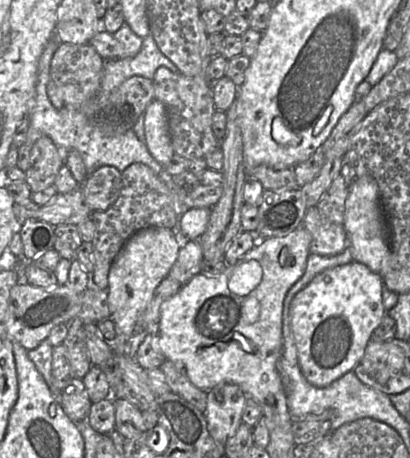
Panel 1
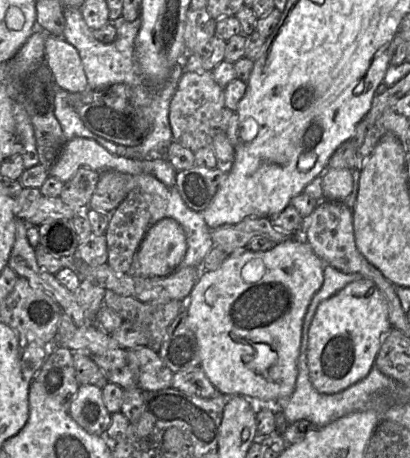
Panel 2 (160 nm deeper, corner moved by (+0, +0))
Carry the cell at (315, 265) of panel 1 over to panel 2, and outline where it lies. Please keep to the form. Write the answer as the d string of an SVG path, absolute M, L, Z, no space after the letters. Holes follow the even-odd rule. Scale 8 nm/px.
M324 265L323 276L323 284L318 292L314 295L308 307L304 318L303 328L310 327L317 307L322 301L335 295L347 284L363 278L363 276L359 273L344 273L330 265Z

